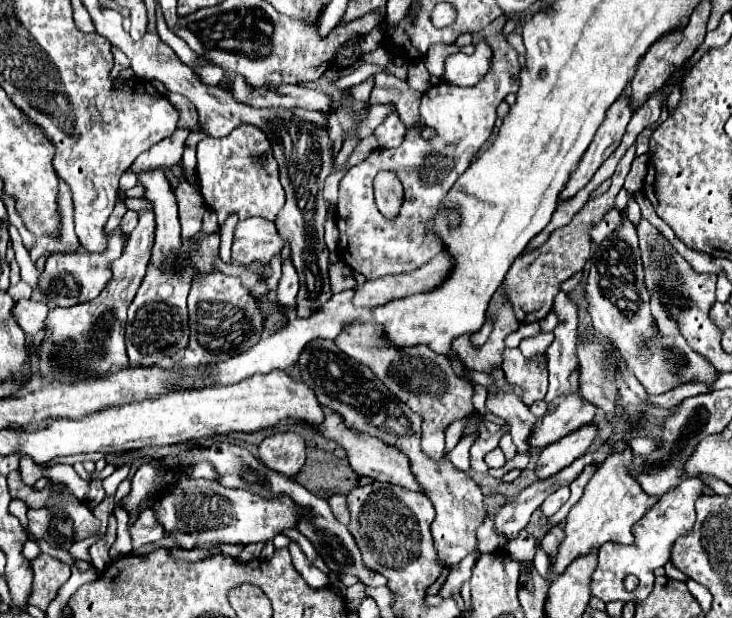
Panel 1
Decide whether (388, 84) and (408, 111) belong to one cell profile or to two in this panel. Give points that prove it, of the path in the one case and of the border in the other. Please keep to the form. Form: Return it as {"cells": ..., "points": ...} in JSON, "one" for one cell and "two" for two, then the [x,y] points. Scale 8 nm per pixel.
{"cells":"one","points":[[405,93]]}

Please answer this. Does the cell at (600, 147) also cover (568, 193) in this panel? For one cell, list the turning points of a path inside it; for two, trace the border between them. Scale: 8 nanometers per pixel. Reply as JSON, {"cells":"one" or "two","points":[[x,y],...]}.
{"cells":"one","points":[[593,166]]}

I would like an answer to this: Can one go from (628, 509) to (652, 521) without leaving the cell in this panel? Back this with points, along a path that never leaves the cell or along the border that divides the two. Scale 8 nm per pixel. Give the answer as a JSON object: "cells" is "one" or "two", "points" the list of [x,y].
{"cells":"two","points":[[599,552],[600,547],[604,543],[615,542],[616,545],[632,544],[634,542],[634,536],[632,535],[633,526],[658,503],[661,496]]}

